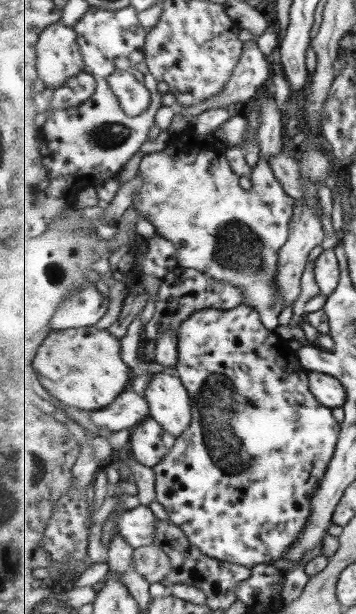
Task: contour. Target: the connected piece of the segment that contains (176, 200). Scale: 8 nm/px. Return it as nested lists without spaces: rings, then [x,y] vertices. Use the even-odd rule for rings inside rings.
[[[188,125],[173,136],[164,150],[146,153],[136,172],[143,178],[143,184],[135,192],[132,205],[137,208],[139,218],[148,218],[161,236],[176,245],[179,267],[195,268],[214,280],[228,281],[239,286],[243,290],[246,304],[260,313],[265,327],[278,328],[283,300],[275,286],[275,278],[279,267],[279,252],[289,242],[296,200],[286,192],[268,160],[259,160],[253,170],[253,186],[244,190],[240,186],[240,177],[232,171],[224,156],[224,149],[208,148],[211,144],[219,146],[219,139],[214,134],[201,135]]]

